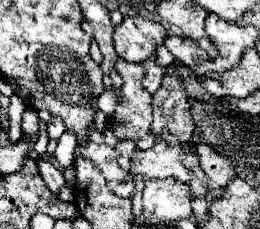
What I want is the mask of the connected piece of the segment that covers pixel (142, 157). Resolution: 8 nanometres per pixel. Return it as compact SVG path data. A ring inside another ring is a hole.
M166 135L156 138L156 145L150 151L136 151L132 157L132 175L144 175L146 179L158 177L164 179L168 175L178 177L182 182L189 182L188 169L181 161L181 151L174 149L166 143Z

